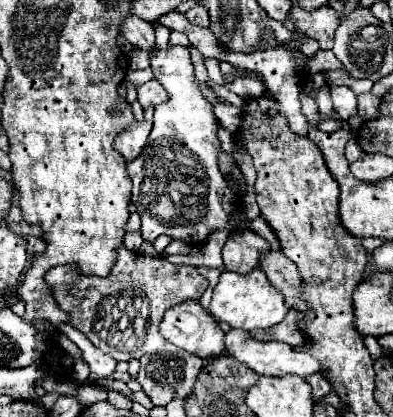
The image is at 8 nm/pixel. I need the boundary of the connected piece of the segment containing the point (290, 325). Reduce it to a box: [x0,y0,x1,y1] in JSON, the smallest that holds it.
[248,311,304,345]

